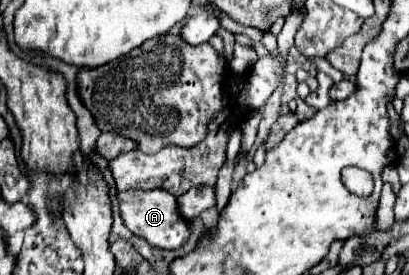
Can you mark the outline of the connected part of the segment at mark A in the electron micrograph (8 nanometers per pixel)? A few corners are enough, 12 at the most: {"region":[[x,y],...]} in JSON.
{"region":[[166,190],[118,192],[124,226],[176,250],[188,222]]}

